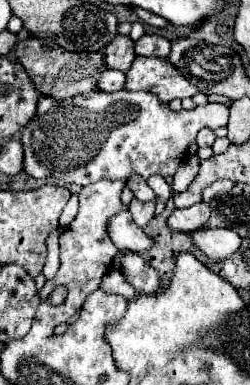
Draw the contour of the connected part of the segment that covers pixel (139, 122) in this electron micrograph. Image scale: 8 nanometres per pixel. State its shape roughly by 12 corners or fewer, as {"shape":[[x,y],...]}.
{"shape":[[40,96],[24,172],[68,186],[172,176],[222,102]]}

